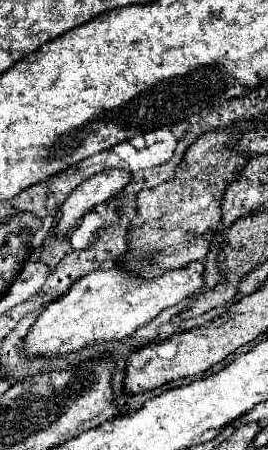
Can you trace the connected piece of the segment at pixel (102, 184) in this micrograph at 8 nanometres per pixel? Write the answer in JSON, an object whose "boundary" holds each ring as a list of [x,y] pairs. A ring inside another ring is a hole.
{"boundary":[[[111,169],[87,179],[85,185],[79,185],[77,189],[73,189],[73,193],[67,197],[67,201],[61,207],[57,233],[67,235],[69,231],[73,231],[77,223],[83,219],[83,215],[91,211],[91,207],[111,199],[129,181],[131,181],[131,173],[121,169]]]}

